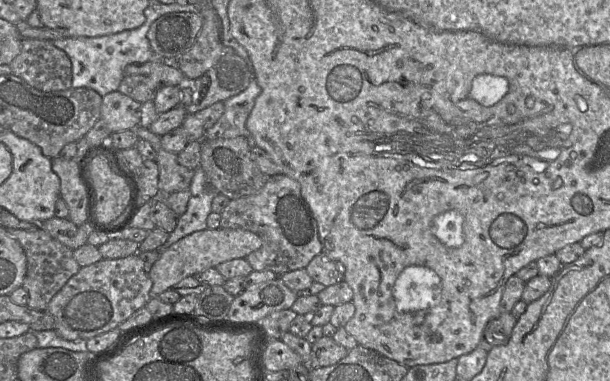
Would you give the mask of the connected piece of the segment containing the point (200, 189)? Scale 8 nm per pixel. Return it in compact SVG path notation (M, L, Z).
M203 169L194 170L193 178L189 187L190 199L185 213L178 217L175 229L169 233L166 243L156 251L162 253L169 246L181 238L200 230L207 229L207 217L212 212L211 203L216 191L207 182Z

